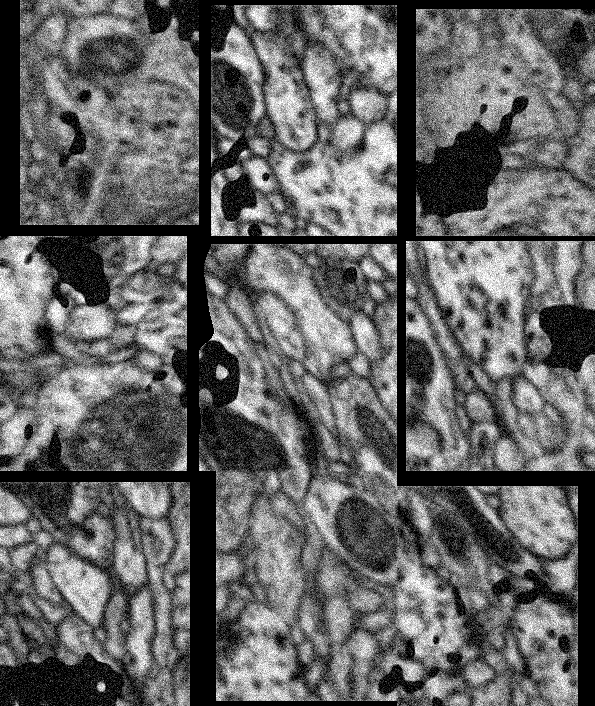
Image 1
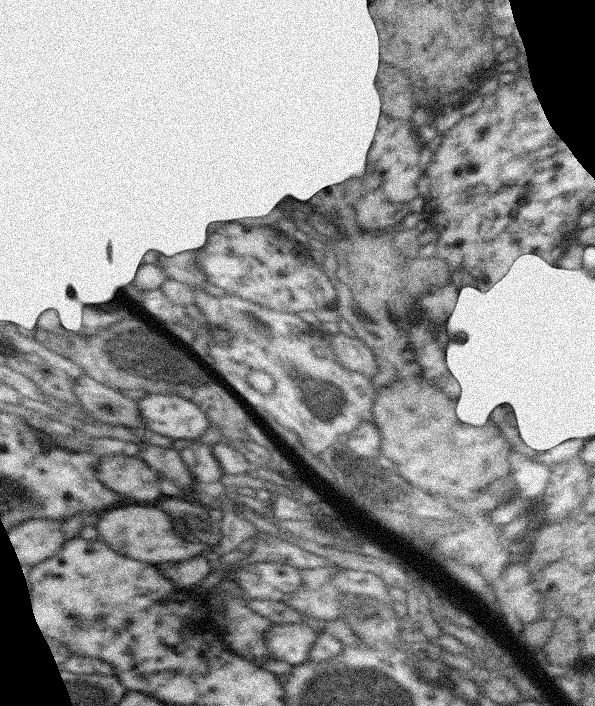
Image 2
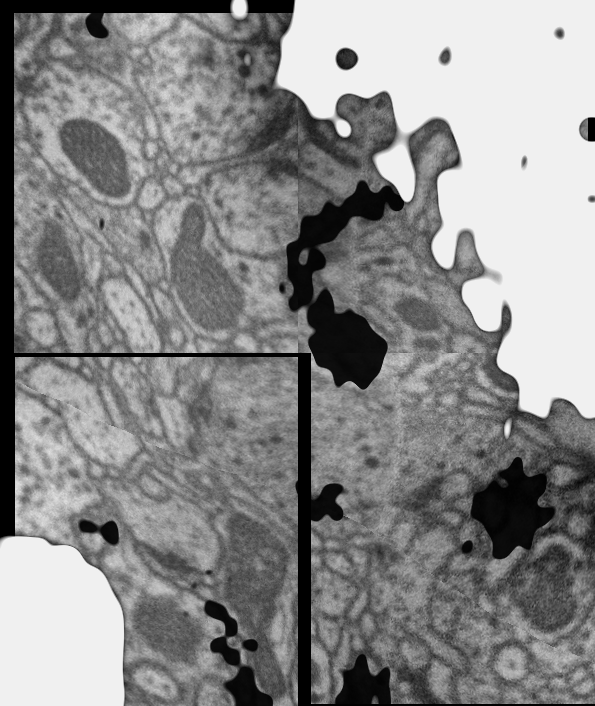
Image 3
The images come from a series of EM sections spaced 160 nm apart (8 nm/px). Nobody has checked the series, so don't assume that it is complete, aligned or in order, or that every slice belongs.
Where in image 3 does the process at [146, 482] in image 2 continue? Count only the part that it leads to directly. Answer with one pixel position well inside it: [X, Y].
[42, 324]

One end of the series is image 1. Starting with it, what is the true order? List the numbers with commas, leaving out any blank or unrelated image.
1, 2, 3

